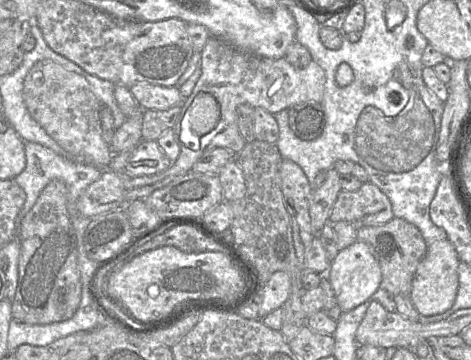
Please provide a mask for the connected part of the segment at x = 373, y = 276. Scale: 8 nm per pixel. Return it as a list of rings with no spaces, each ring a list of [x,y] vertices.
[[[359,240],[338,252],[331,261],[326,276],[332,284],[338,305],[343,312],[350,311],[366,302],[381,287],[382,282],[379,263],[370,248]]]

